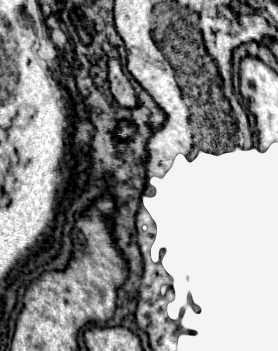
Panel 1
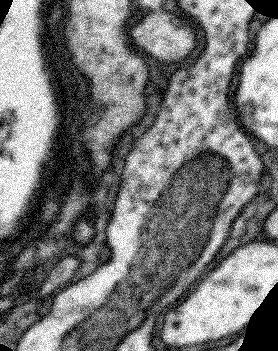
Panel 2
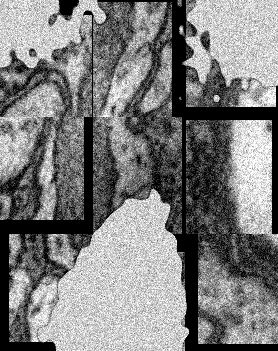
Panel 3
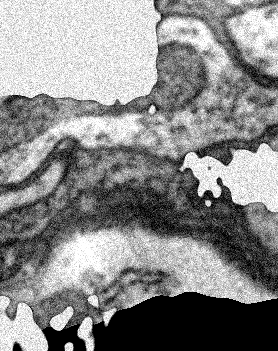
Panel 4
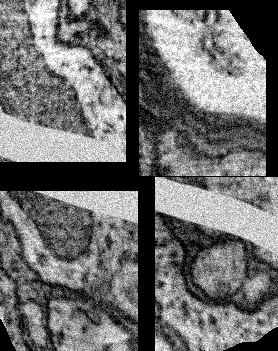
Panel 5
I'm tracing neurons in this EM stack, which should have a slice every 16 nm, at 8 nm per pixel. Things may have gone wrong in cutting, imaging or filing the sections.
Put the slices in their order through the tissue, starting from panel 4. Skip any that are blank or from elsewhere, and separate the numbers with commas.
4, 3, 5, 1, 2

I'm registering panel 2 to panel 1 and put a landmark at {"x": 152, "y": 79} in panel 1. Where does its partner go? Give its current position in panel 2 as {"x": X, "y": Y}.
{"x": 85, "y": 291}

